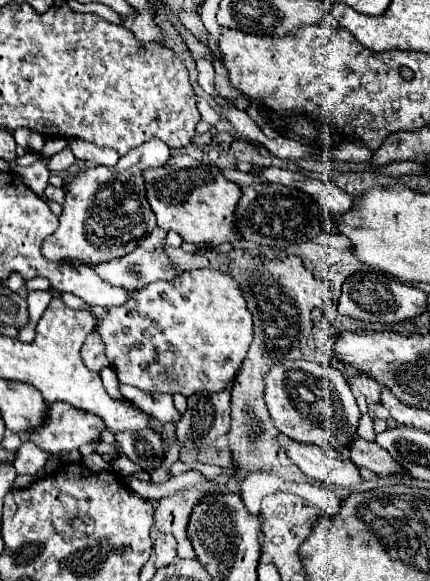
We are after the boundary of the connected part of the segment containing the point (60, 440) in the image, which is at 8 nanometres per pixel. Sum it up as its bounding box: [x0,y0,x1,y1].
[29,402,107,454]

